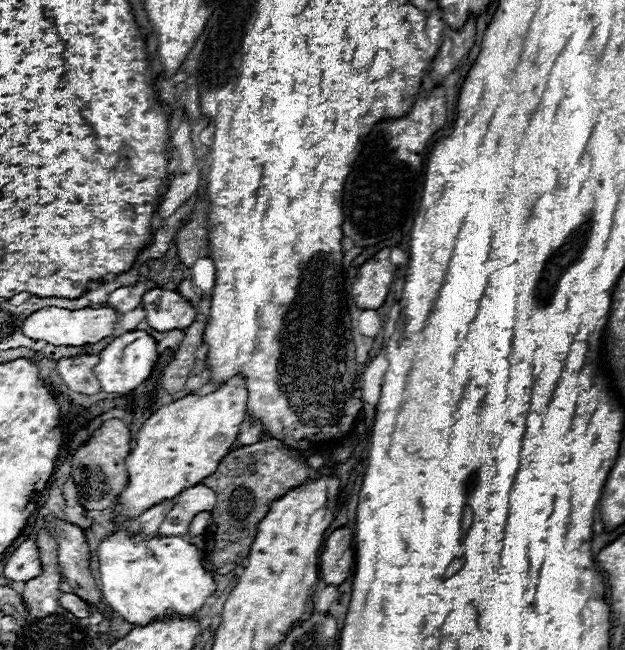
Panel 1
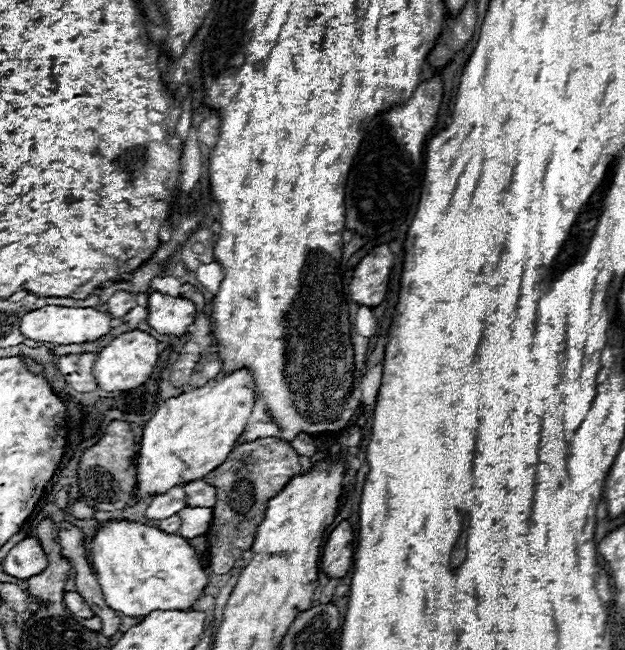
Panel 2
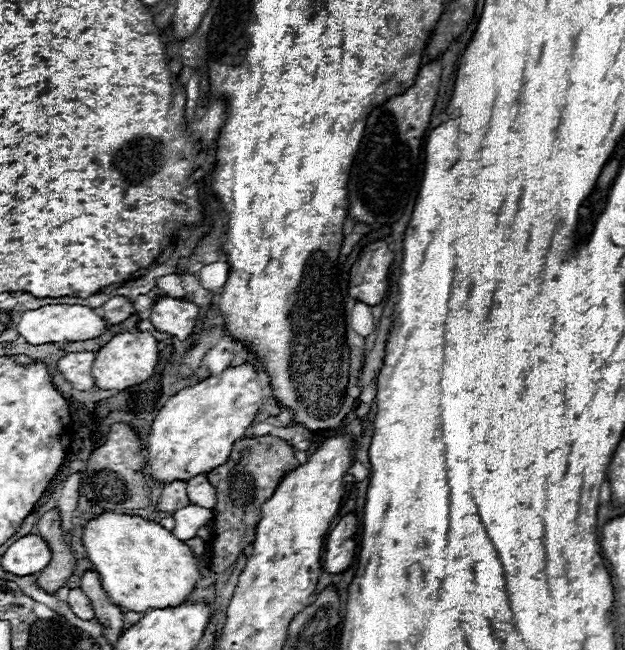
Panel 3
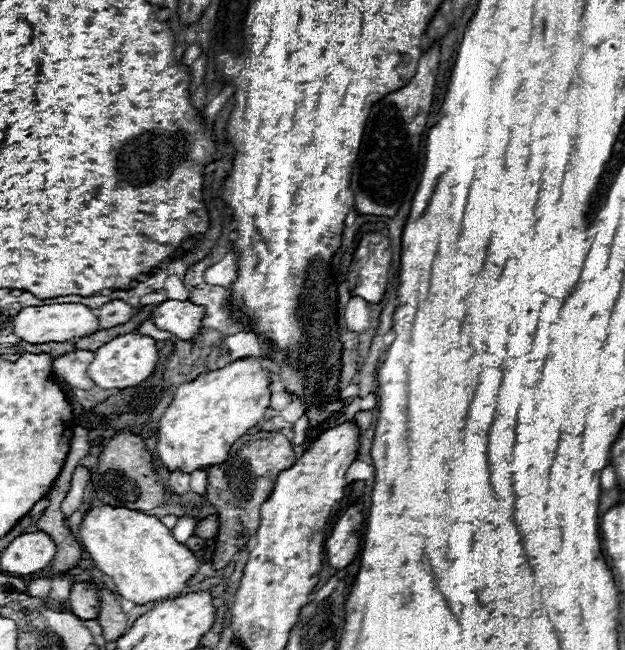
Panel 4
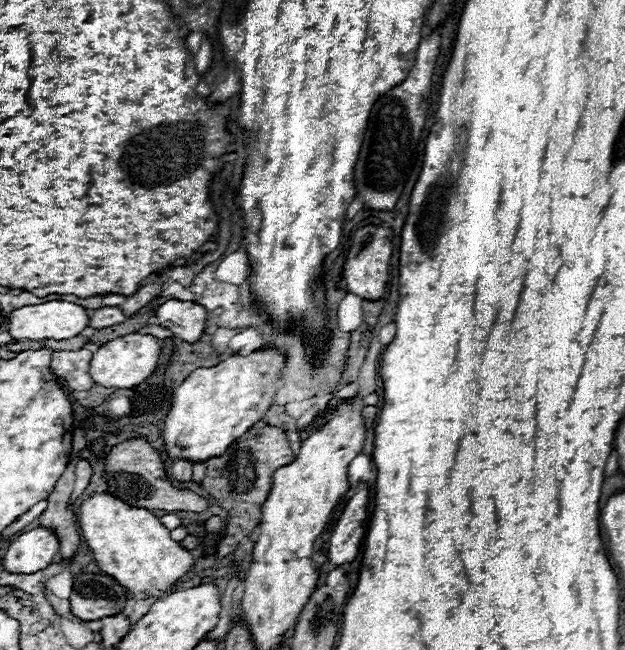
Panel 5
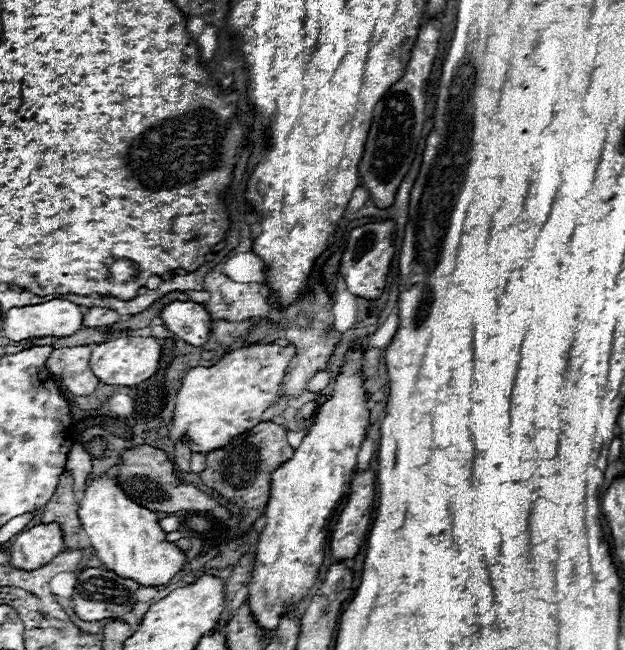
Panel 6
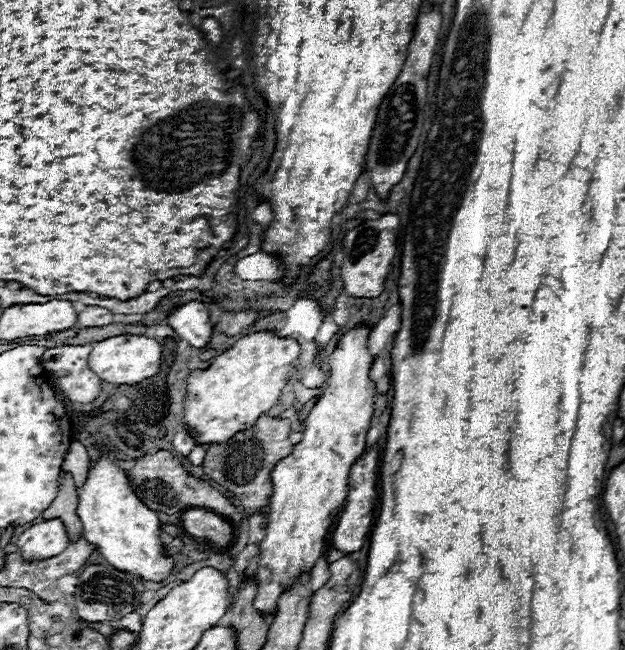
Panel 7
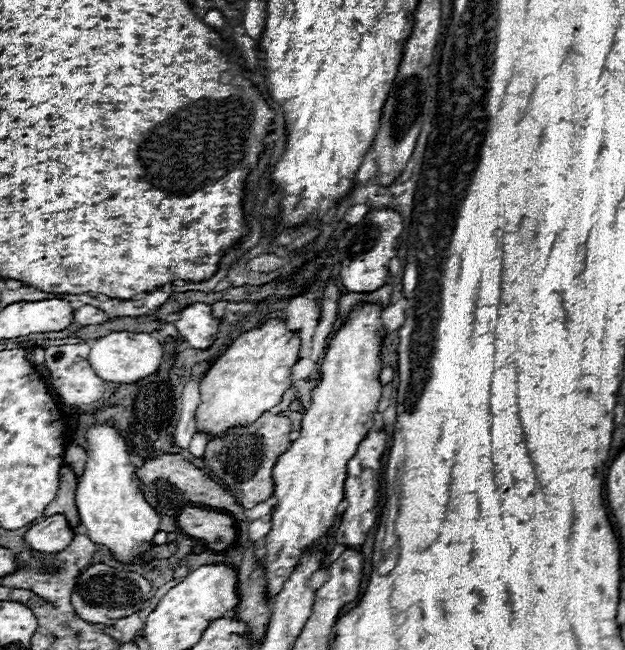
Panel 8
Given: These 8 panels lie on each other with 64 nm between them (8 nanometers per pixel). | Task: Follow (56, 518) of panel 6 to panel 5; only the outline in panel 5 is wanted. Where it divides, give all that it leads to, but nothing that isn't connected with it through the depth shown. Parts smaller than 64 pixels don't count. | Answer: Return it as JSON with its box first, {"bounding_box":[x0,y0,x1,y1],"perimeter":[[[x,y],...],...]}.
{"bounding_box":[38,462,82,560],"perimeter":[[[70,462],[66,466],[66,472],[56,480],[56,486],[48,496],[48,508],[38,516],[40,526],[54,530],[54,534],[58,536],[60,542],[58,560],[74,558],[82,544],[74,522],[74,514],[70,508],[66,508],[72,488],[74,488],[74,462]]]}

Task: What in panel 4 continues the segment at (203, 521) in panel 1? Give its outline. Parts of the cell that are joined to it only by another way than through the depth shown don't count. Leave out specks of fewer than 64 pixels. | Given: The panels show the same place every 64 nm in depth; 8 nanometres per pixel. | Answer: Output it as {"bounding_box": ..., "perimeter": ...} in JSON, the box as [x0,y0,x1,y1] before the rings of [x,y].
{"bounding_box":[172,516,196,542],"perimeter":[[[178,516],[178,522],[172,528],[172,534],[178,542],[186,542],[190,536],[194,536],[194,530],[196,530],[196,520],[192,516]]]}

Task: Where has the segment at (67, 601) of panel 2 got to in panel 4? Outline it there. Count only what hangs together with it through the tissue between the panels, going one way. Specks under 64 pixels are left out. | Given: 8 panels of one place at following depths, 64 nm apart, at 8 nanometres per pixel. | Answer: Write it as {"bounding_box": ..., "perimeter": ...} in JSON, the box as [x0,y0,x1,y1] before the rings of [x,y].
{"bounding_box":[68,582,98,620],"perimeter":[[[78,582],[72,586],[68,606],[74,616],[82,620],[94,620],[98,618],[98,598],[96,590],[88,582]]]}

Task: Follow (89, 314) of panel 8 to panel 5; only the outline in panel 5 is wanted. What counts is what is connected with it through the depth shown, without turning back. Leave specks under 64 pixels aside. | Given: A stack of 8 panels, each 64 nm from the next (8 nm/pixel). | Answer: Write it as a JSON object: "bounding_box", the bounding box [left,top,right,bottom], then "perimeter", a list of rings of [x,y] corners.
{"bounding_box":[90,306,128,330],"perimeter":[[[104,306],[104,308],[98,308],[92,312],[92,320],[90,320],[90,326],[100,330],[100,328],[110,328],[110,326],[116,326],[116,324],[122,324],[128,316],[124,316],[122,308],[120,306]]]}

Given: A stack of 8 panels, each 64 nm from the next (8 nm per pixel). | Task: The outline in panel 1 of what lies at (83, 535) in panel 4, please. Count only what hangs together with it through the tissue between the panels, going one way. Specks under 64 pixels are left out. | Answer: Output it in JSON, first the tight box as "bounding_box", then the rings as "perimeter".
{"bounding_box":[98,532,216,626],"perimeter":[[[126,532],[110,534],[98,548],[98,574],[98,586],[108,608],[138,626],[166,616],[192,616],[216,592],[216,582],[204,570],[198,548],[180,536],[156,536],[144,542]]]}

